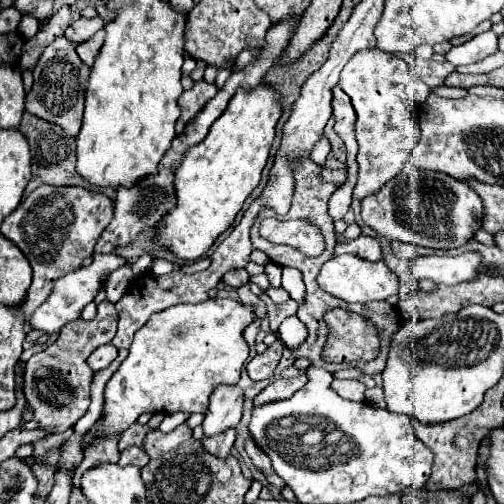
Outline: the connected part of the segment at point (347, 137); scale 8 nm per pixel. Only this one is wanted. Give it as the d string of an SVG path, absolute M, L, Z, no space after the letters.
M339 85L333 87L331 105L333 105L333 115L337 119L335 131L347 145L347 173L357 173L357 169L355 169L357 145L355 145L355 131L353 131L355 129L355 111L349 101L349 95Z

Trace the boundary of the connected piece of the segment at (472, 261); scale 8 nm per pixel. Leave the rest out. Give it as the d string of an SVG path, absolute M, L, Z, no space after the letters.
M461 253L457 257L419 257L411 261L411 279L419 283L421 279L431 279L435 283L457 285L461 281L471 281L479 271L479 255Z

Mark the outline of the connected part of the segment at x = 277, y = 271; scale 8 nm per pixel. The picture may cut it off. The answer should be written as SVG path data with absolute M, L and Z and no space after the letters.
M267 263L265 265L265 275L267 275L271 287L281 287L281 265Z

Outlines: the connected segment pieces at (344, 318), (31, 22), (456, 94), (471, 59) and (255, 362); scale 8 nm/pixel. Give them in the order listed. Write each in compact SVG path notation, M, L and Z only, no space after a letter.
M333 309L327 313L329 341L323 351L327 363L371 361L379 353L379 337L373 323L357 313L345 313L345 309Z
M23 17L19 23L19 31L25 39L31 39L37 33L37 19L35 17Z
M446 85L436 87L432 89L431 92L440 97L452 98L452 99L458 99L463 97L463 95L467 95L467 91L465 91L465 89L448 87Z
M485 31L481 35L475 35L471 41L459 45L459 47L451 47L451 51L445 55L445 59L451 65L469 65L469 63L477 63L489 55L493 55L497 51L497 35L493 31Z
M277 339L271 347L267 347L265 353L261 355L255 355L249 363L247 363L247 373L253 381L261 381L261 379L269 379L281 359L281 353L283 353L283 345L281 341Z

